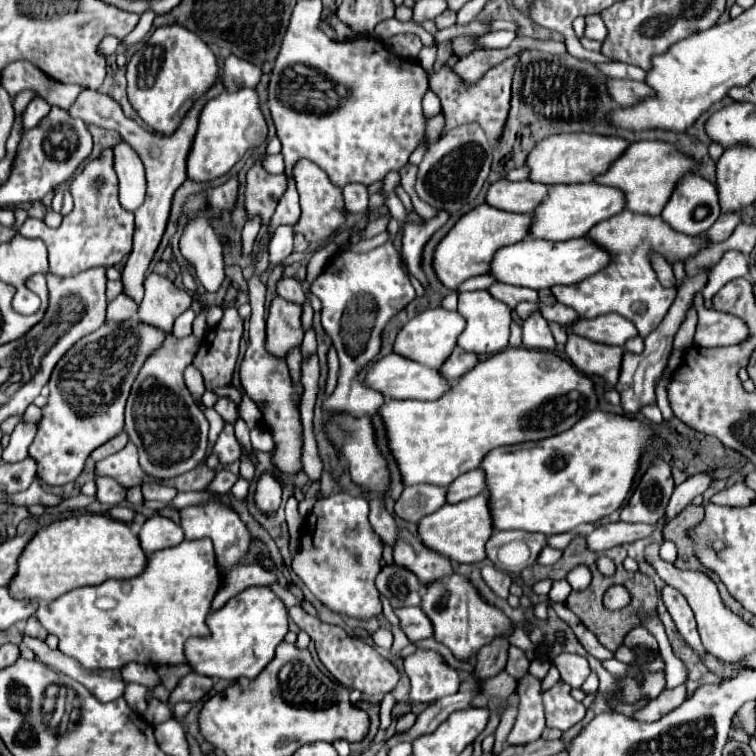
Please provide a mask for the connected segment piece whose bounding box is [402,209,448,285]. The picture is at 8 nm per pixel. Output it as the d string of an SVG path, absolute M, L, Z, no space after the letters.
M440 209L436 213L436 217L432 219L424 219L422 223L408 223L404 227L404 237L402 237L402 253L408 265L408 271L422 283L426 285L426 277L420 271L420 255L422 255L422 247L426 245L426 241L432 237L432 233L436 229L440 229L448 219L448 213L444 209Z

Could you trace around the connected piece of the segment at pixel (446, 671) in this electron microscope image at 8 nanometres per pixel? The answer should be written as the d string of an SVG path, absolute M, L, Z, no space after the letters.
M418 649L404 659L404 671L410 677L410 697L414 701L432 703L446 695L456 695L460 689L460 675L436 651Z

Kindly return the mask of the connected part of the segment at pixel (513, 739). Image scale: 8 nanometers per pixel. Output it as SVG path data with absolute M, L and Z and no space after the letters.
M526 673L518 683L520 709L516 723L506 739L508 745L528 745L540 739L544 731L544 707L540 693L540 679Z

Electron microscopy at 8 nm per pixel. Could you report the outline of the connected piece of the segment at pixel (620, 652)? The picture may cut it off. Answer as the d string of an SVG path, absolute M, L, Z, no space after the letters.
M625 645L620 646L614 653L614 657L624 663L631 664L638 662L638 658L633 650Z

